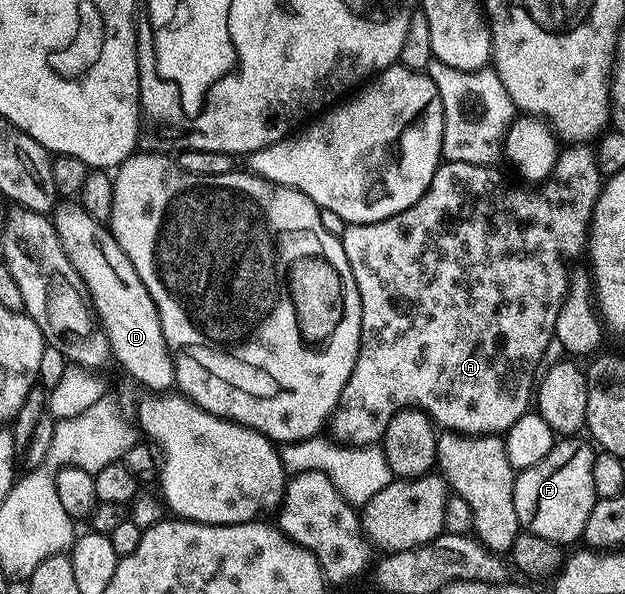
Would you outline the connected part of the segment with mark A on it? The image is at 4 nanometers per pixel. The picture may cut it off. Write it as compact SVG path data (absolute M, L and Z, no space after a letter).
M574 144L573 151L575 151L575 179L569 180L568 183L548 182L542 188L543 195L530 195L519 187L510 187L506 177L498 171L498 166L443 161L433 173L433 181L429 181L429 189L425 189L423 196L415 204L409 205L409 209L380 223L348 225L341 238L345 257L349 257L349 269L353 269L353 281L357 281L357 289L361 297L361 337L353 373L349 381L345 381L345 389L341 389L339 406L329 420L330 426L332 428L335 426L333 435L336 440L356 445L378 444L386 433L386 426L389 425L390 419L399 410L405 408L419 408L440 428L464 435L505 433L521 416L528 414L533 403L533 392L537 387L539 362L542 361L547 346L550 343L552 345L555 339L558 314L561 313L568 294L571 283L569 282L570 263L582 251L584 254L588 250L591 220L595 218L595 206L605 182L603 170L599 168L598 154L588 144Z

